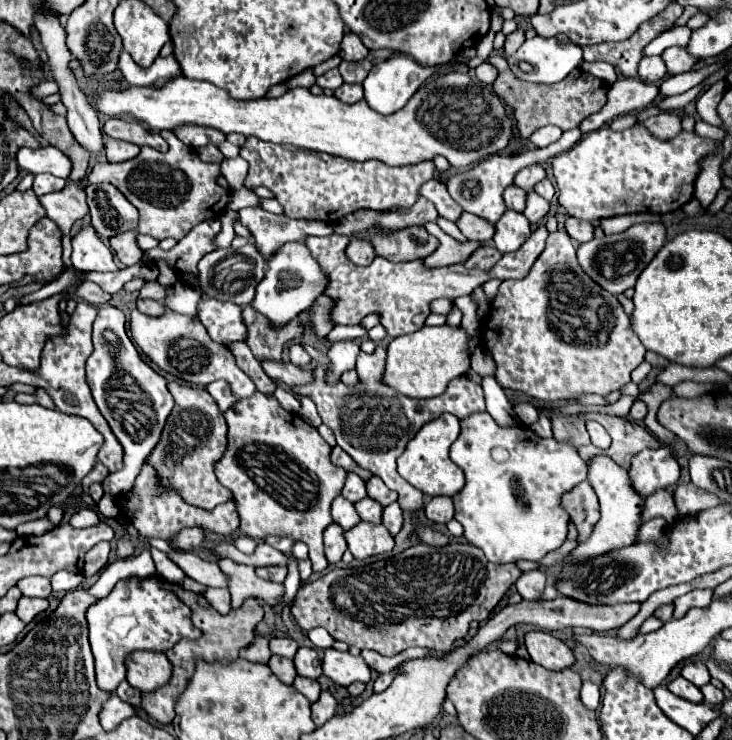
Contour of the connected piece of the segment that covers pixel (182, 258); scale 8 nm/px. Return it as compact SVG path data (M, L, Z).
M207 219L203 223L199 223L197 227L193 227L171 251L163 251L159 247L151 249L145 253L145 263L157 263L159 259L169 261L169 265L173 267L173 271L189 271L197 275L197 263L199 259L213 251L213 235L217 235L221 229L221 221L219 219Z

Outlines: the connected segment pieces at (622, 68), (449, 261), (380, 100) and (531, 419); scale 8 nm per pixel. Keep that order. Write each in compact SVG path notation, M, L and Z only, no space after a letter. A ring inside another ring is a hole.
M675 1L651 21L643 23L627 41L621 43L599 43L599 45L585 45L583 59L585 61L607 61L611 63L623 77L637 77L637 65L643 57L643 49L651 43L659 33L669 31L675 27L675 21L683 13Z
M427 223L425 229L439 239L439 247L433 255L425 257L427 261L427 267L443 267L443 265L455 265L455 263L465 263L467 257L473 253L473 249L479 249L479 241L455 241L453 237L449 237L447 233L443 233L437 223Z
M397 55L397 57L391 57L391 59L385 59L381 63L377 63L371 73L367 75L367 79L363 81L363 89L365 89L365 101L369 103L371 109L379 111L381 115L389 115L389 113L395 113L399 111L411 97L413 93L419 89L419 85L431 77L439 73L439 67L433 67L433 69L427 69L427 67L419 67L411 57L407 55Z
M519 403L519 405L515 407L515 413L517 413L517 417L519 417L525 425L533 425L533 423L537 423L537 419L539 419L537 409L535 409L533 405L527 405L527 403Z

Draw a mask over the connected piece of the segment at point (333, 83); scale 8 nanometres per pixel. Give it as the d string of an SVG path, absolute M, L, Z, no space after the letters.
M329 69L321 77L317 77L317 85L323 87L323 89L333 89L335 91L341 83L343 83L343 79L341 79L341 73L337 69Z

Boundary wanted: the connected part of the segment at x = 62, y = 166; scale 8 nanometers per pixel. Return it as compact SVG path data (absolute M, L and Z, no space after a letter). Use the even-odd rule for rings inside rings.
M21 147L17 151L17 165L25 173L51 173L55 177L67 179L71 171L71 161L57 147L39 147L29 149Z

